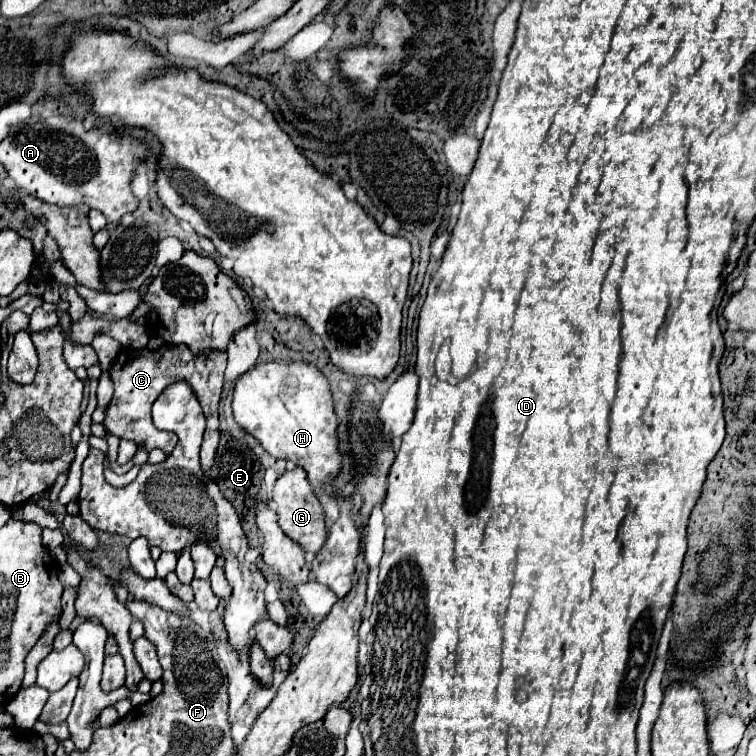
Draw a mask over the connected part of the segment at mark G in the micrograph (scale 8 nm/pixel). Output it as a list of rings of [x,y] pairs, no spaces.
[[[295,467],[293,471],[285,471],[273,487],[273,505],[279,517],[279,527],[285,531],[285,535],[289,535],[293,541],[297,541],[305,551],[317,553],[327,537],[327,529],[325,529],[325,517],[323,517],[323,507],[317,501],[307,475],[301,467]]]

